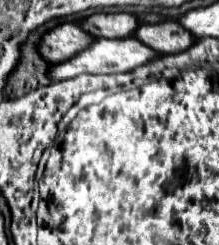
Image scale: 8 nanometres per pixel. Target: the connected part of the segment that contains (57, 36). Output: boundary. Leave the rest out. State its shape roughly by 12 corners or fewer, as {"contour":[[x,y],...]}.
{"contour":[[77,22],[57,24],[37,50],[45,62],[69,60],[93,38]]}

